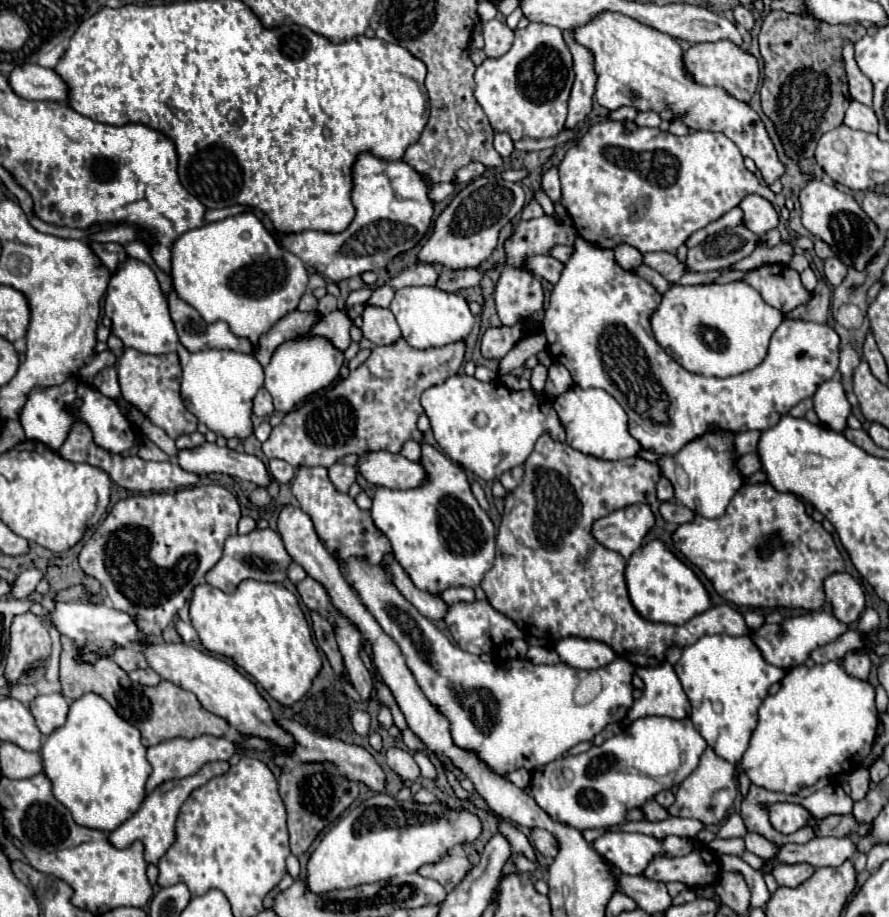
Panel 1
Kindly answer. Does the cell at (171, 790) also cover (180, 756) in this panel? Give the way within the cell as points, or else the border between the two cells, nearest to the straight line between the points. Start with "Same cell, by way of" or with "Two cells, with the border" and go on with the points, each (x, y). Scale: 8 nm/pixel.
Two cells, with the border (147, 793), (151, 793), (158, 785), (166, 781), (183, 779), (198, 773), (202, 765), (206, 763), (211, 763), (212, 761), (228, 762)

